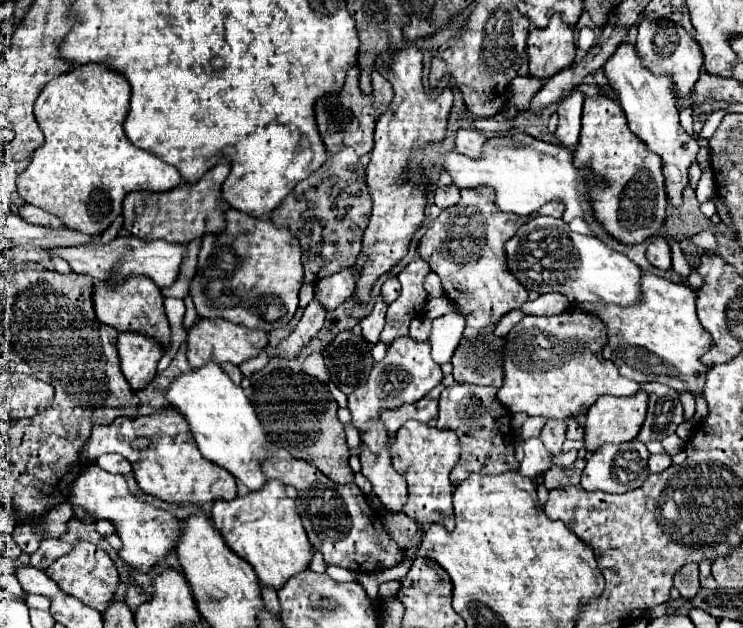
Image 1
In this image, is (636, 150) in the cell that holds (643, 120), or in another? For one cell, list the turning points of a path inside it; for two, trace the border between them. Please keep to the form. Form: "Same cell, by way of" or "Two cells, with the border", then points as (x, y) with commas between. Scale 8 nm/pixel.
Two cells, with the border (618, 102), (626, 114), (629, 128), (644, 142), (644, 145), (652, 153), (658, 155), (662, 160), (665, 188), (670, 205)

